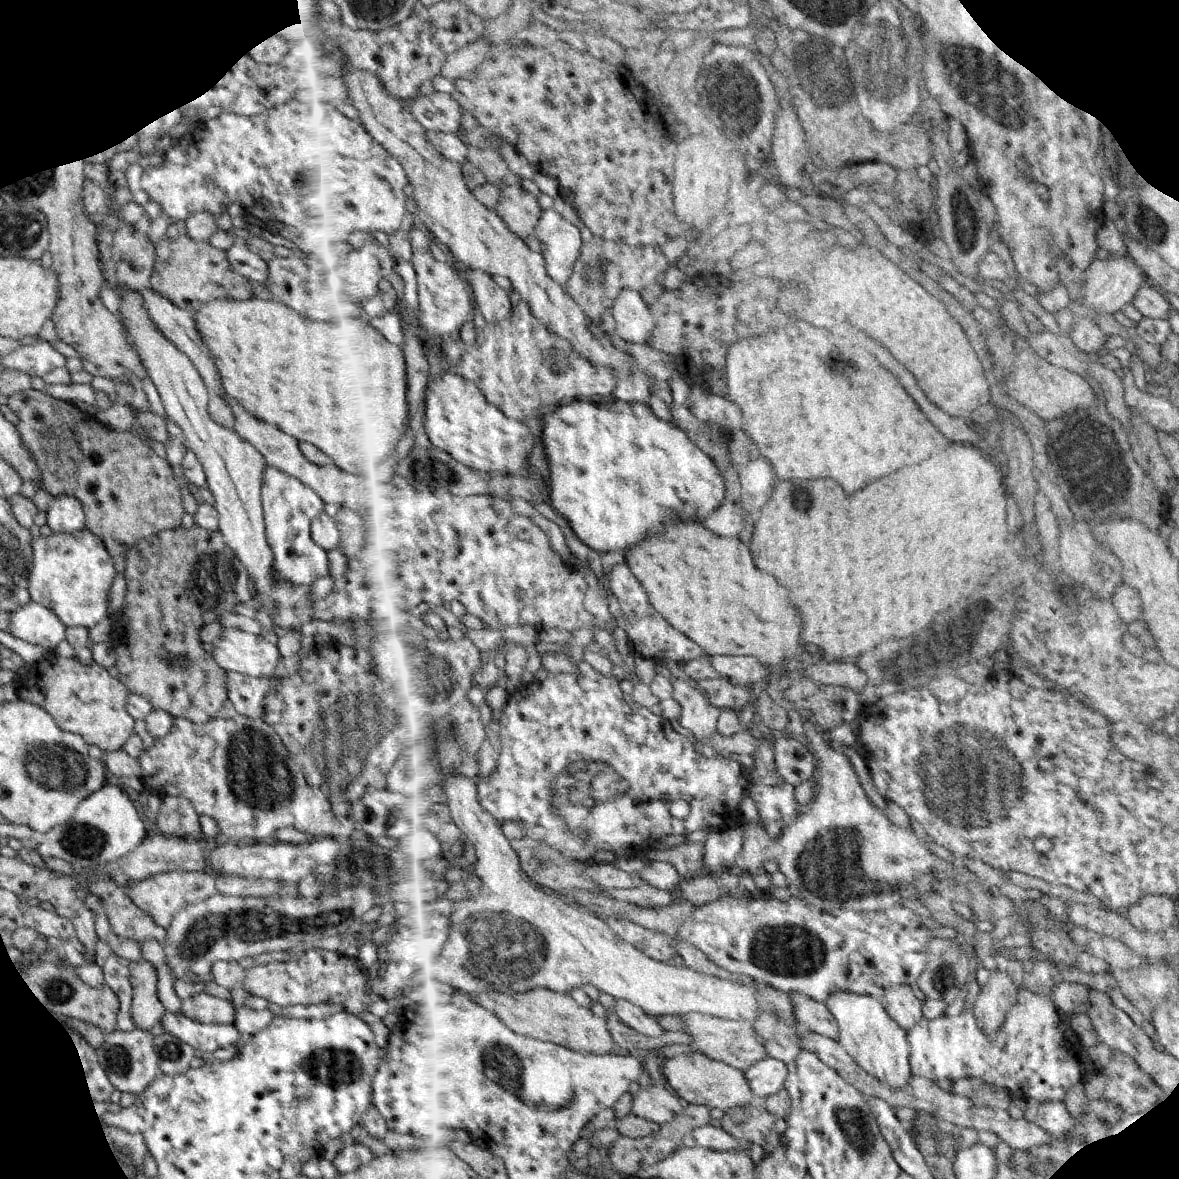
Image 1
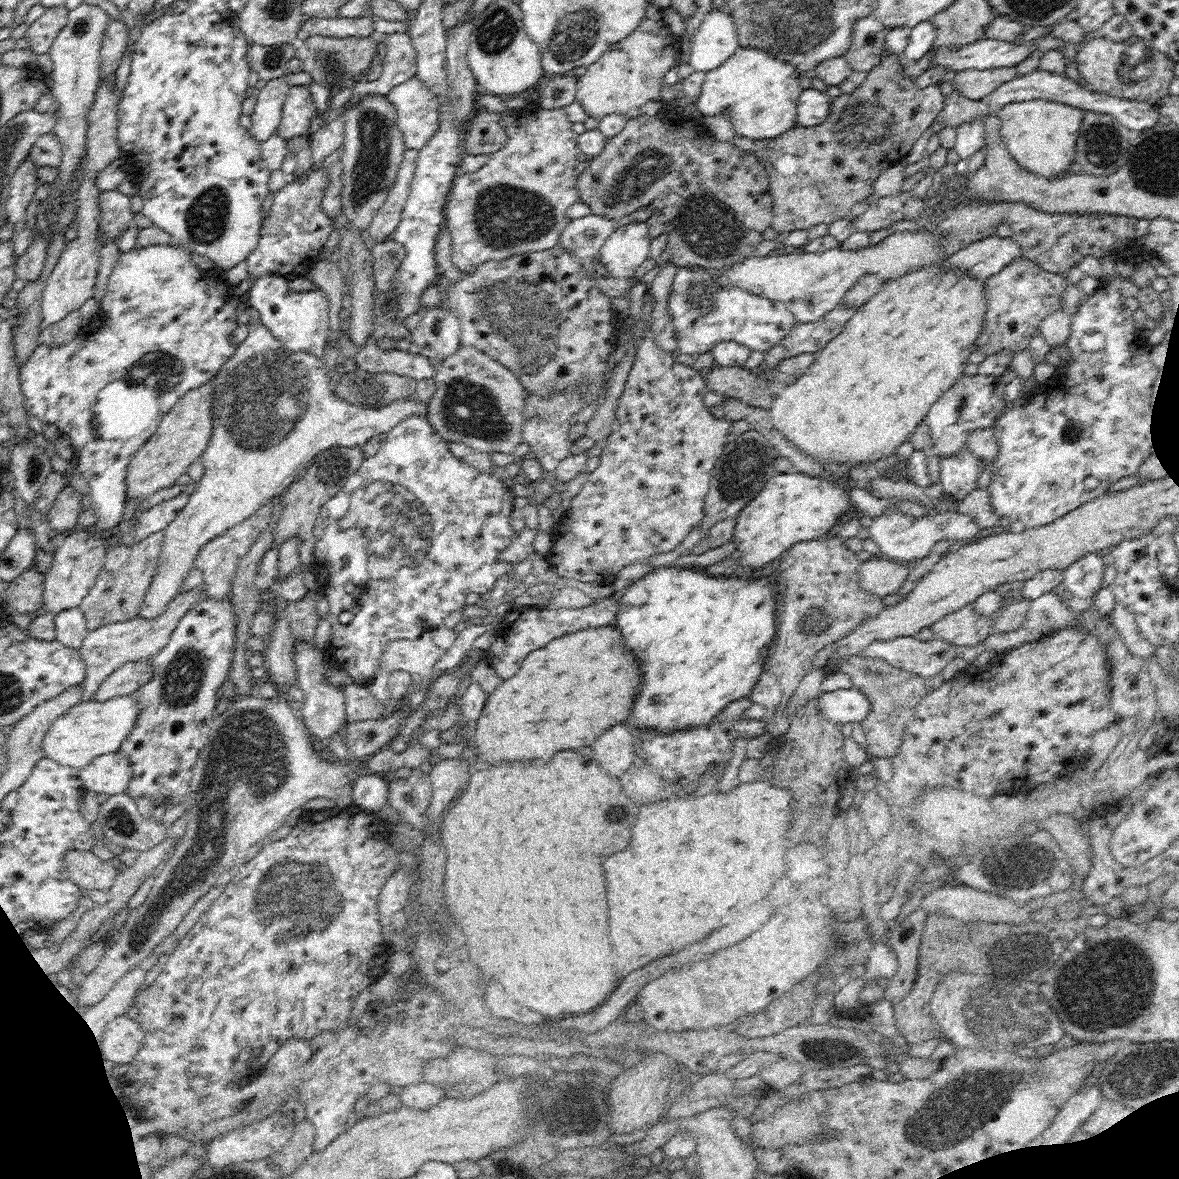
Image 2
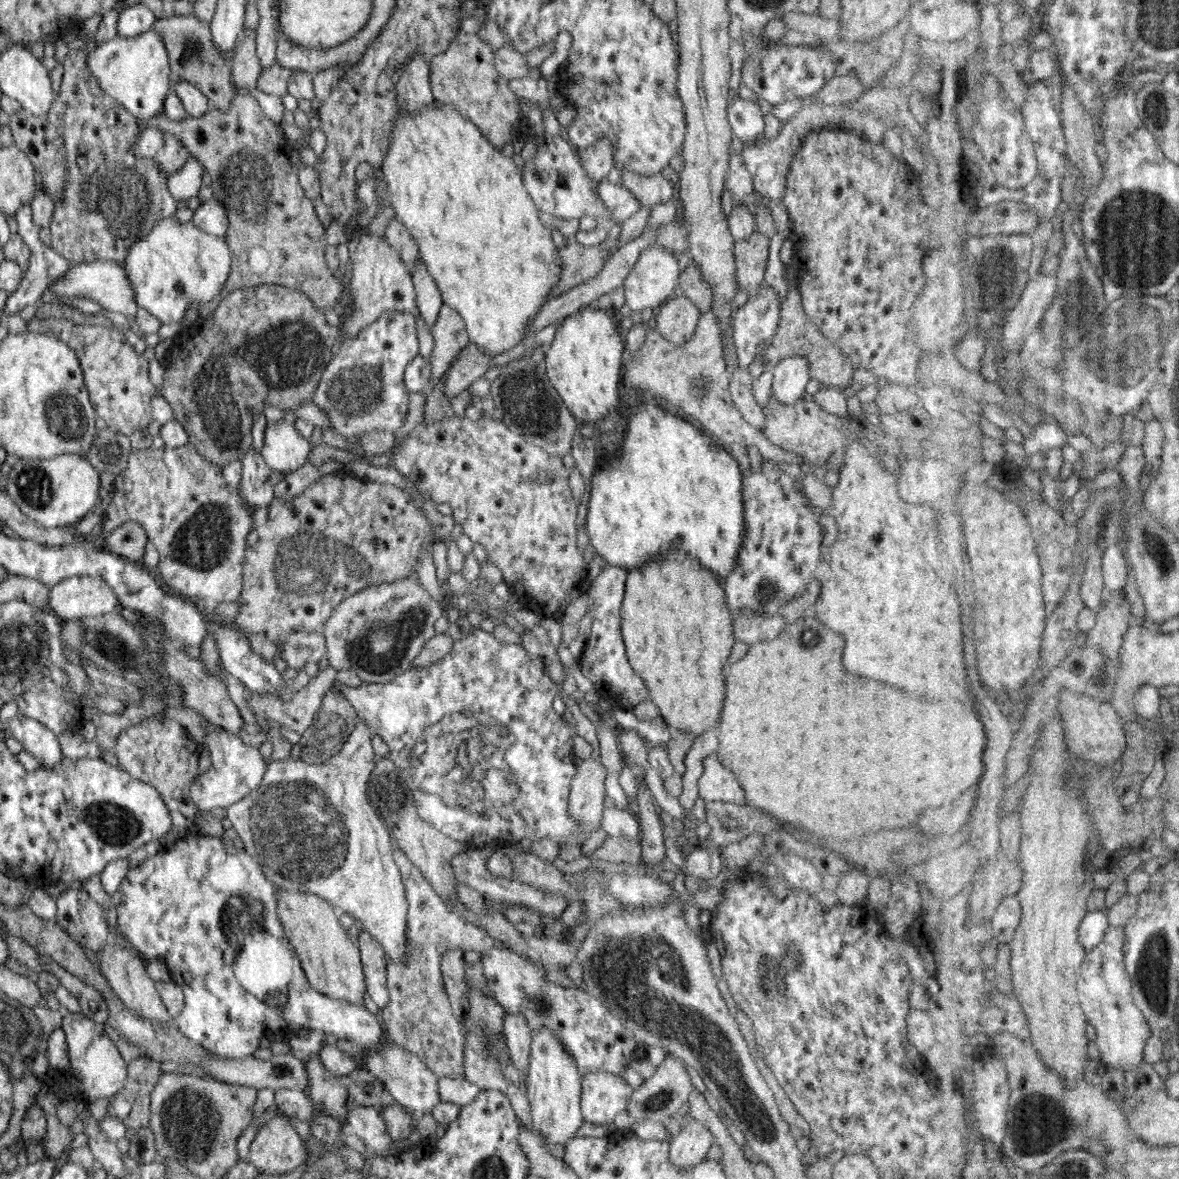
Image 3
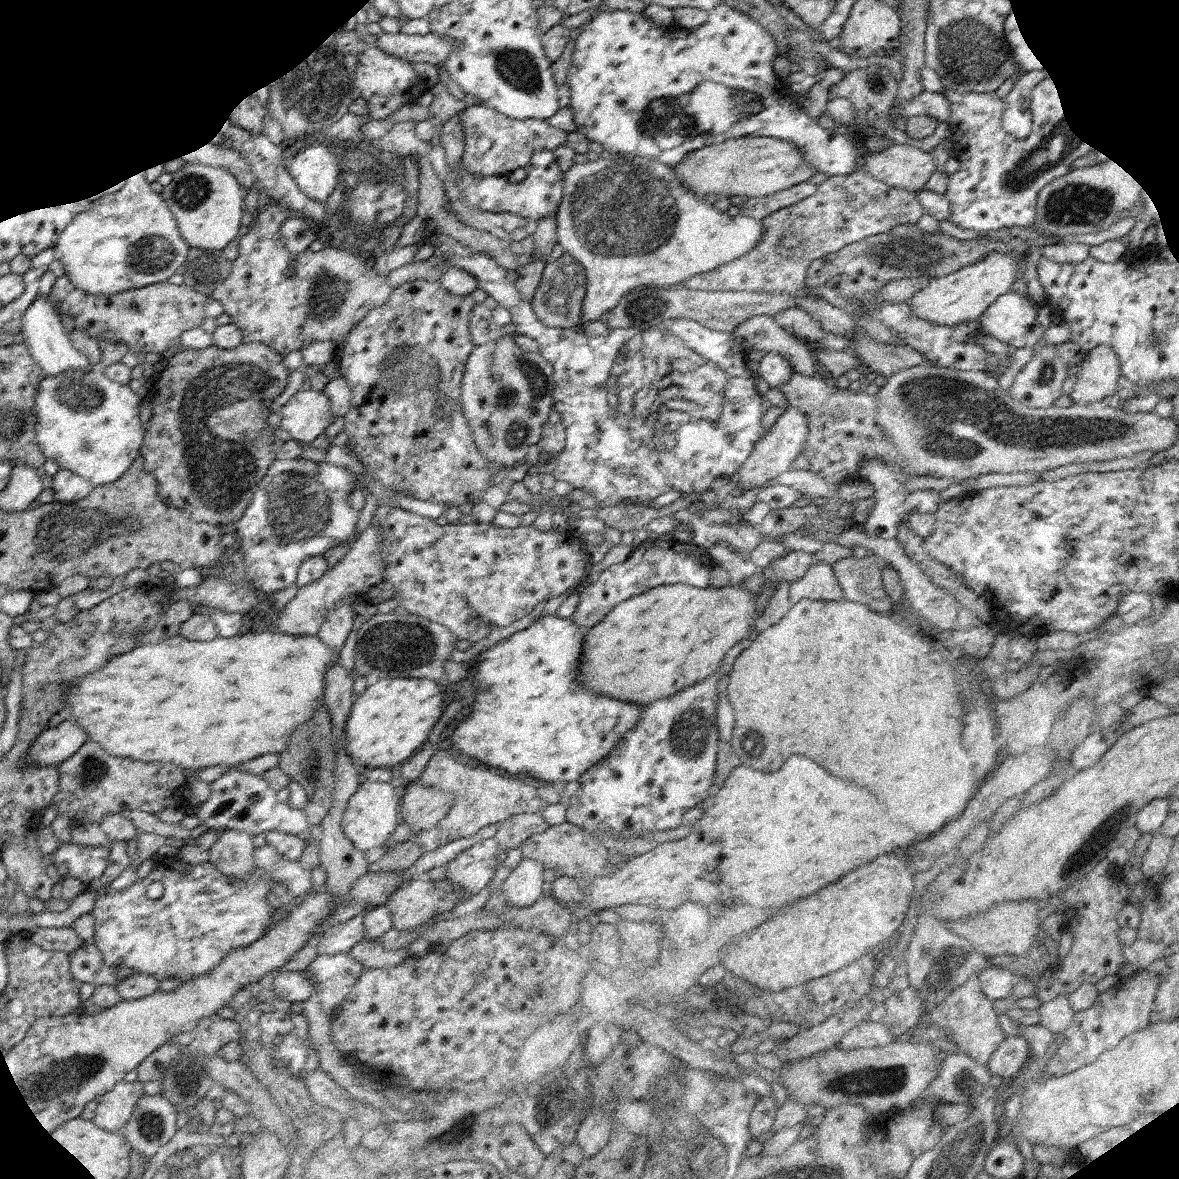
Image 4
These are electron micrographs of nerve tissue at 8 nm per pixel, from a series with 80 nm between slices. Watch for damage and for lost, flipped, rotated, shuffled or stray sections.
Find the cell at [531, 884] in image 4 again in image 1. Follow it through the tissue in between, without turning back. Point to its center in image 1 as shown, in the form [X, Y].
[636, 321]

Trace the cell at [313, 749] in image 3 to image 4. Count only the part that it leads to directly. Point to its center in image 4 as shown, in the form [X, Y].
[557, 303]

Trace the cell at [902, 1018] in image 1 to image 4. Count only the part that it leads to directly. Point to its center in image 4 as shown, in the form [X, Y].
[1011, 318]

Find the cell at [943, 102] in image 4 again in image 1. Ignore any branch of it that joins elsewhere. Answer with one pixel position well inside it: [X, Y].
[713, 1136]

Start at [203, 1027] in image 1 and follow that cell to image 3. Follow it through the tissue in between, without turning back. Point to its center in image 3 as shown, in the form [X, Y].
[44, 744]

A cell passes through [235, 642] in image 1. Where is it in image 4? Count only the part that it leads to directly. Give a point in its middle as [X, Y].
[304, 418]

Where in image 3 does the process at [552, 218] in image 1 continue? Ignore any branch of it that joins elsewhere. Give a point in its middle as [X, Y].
[755, 324]

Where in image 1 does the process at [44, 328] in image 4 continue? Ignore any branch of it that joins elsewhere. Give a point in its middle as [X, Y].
[34, 624]

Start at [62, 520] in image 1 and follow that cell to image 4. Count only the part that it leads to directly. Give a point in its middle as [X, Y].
[68, 487]

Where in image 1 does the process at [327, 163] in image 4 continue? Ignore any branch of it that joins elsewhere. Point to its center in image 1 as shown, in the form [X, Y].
[162, 896]

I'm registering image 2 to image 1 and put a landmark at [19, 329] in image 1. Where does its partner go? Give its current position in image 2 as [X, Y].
[1005, 115]

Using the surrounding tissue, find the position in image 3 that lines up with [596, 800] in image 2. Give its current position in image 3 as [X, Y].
[790, 655]

